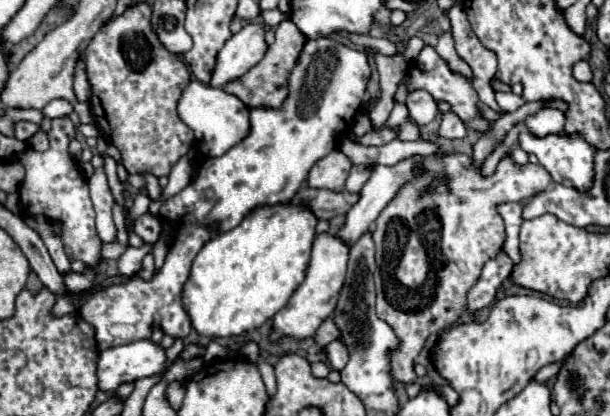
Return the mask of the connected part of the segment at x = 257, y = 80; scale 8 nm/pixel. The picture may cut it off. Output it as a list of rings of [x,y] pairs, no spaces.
[[[292,20],[280,22],[278,28],[276,28],[276,40],[268,48],[266,56],[256,66],[252,66],[244,76],[228,82],[224,86],[224,90],[228,94],[234,94],[236,98],[240,98],[248,108],[260,108],[260,106],[278,108],[288,94],[288,90],[286,90],[288,88],[288,74],[294,68],[294,64],[298,60],[298,54],[302,52],[304,42],[306,42],[304,34],[296,28],[296,24],[292,24]]]

